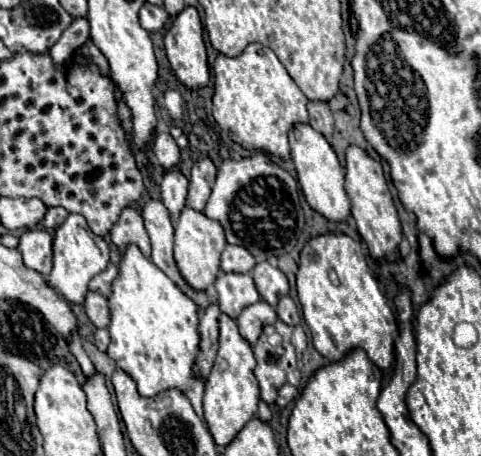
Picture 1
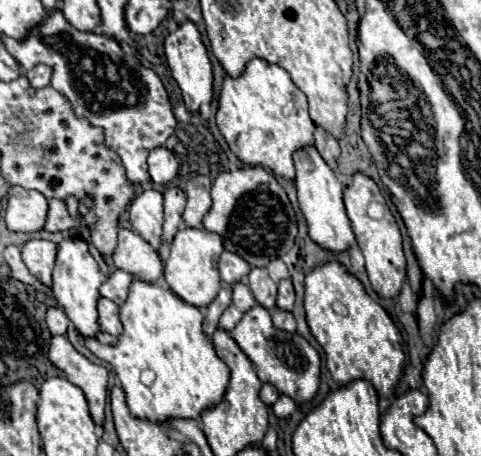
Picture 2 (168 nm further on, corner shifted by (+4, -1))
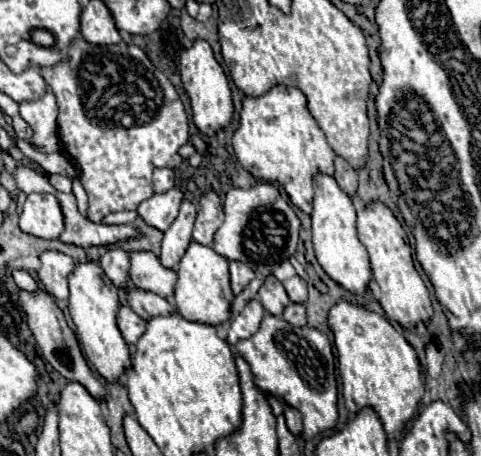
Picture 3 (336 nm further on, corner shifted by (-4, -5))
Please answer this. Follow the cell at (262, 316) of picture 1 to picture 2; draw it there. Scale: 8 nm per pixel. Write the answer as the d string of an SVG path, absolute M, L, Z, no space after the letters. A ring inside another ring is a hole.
M260 304L248 310L230 334L242 348L242 352L252 360L262 382L274 384L280 394L290 396L296 404L306 404L314 400L320 388L320 354L306 338L302 338L298 332L276 330L270 312Z

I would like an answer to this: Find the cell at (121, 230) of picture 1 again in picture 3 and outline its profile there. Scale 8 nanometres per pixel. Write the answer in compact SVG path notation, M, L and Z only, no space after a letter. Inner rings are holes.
M130 252L130 278L134 286L152 290L162 298L174 292L176 272L162 266L160 258L154 252Z

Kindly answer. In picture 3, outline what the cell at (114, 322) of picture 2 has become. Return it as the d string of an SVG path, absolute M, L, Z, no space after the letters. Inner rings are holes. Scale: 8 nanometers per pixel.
M120 306L116 314L116 322L128 344L136 344L138 338L144 334L144 320L136 312L132 312L128 306Z

